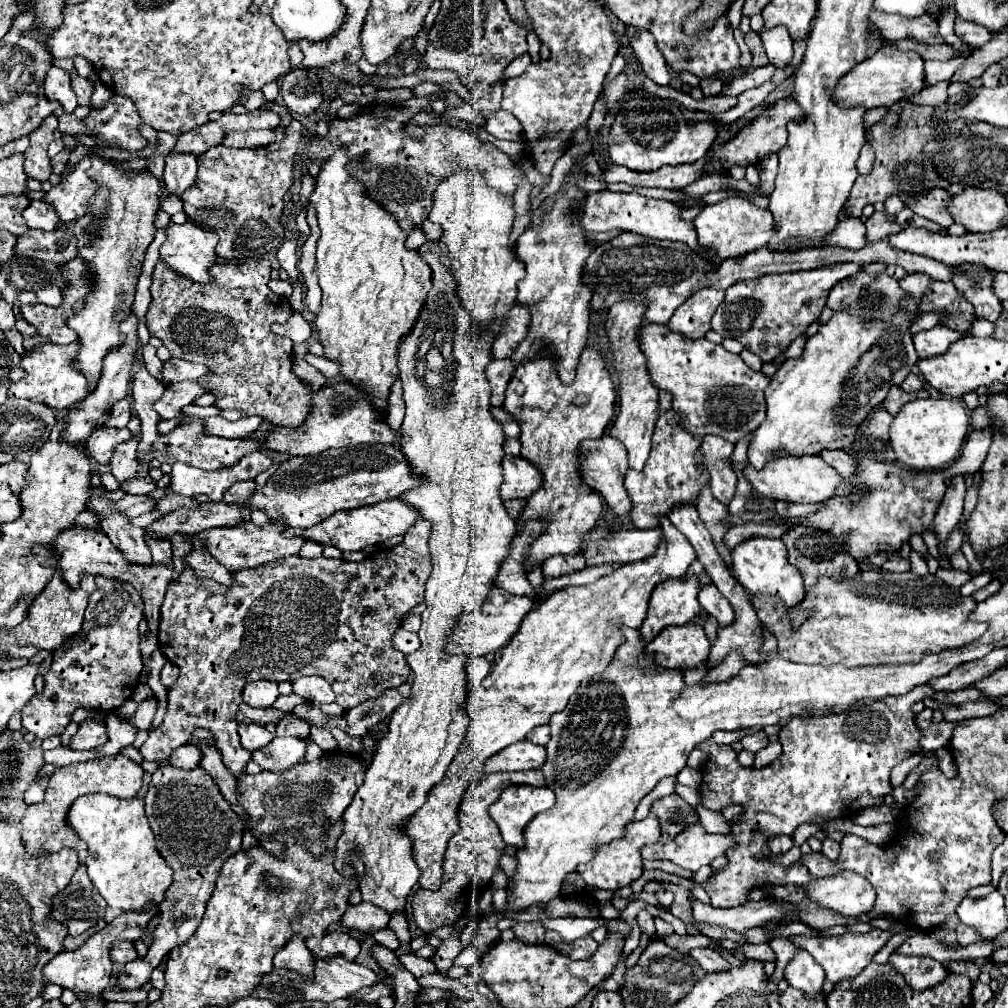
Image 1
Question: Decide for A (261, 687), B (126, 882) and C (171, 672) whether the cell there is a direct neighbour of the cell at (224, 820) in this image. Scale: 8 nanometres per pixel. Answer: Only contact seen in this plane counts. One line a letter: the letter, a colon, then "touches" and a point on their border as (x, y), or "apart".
A: apart
B: touches (158, 850)
C: apart

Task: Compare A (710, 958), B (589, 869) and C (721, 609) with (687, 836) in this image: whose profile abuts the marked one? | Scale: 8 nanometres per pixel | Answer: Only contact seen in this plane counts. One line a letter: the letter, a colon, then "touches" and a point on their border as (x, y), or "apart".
A: apart
B: touches (646, 845)
C: apart

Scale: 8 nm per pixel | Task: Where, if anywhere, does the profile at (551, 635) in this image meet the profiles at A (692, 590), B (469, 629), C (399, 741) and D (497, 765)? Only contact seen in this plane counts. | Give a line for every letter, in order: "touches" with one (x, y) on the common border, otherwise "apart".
A: touches (651, 594)
B: touches (519, 626)
C: touches (431, 790)
D: touches (502, 750)

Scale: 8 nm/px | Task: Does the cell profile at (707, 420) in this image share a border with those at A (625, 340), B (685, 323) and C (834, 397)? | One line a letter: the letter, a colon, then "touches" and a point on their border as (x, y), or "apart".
A: touches (646, 358)
B: touches (682, 335)
C: touches (765, 407)

